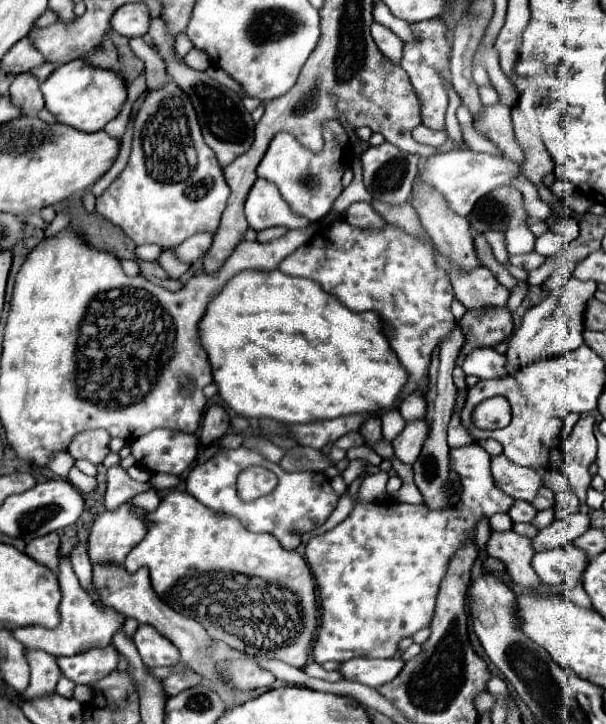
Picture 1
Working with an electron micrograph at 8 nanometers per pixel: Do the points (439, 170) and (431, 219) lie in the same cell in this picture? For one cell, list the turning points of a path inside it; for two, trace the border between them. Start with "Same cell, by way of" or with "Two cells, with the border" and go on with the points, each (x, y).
Two cells, with the border (420, 172), (421, 179), (425, 183), (432, 185), (433, 189), (441, 192), (444, 198), (446, 198), (449, 207), (456, 214), (468, 217)

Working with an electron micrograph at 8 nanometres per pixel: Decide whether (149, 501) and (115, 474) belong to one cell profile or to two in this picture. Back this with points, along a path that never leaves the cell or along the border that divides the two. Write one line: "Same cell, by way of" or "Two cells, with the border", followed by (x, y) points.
Two cells, with the border (129, 501), (138, 494), (141, 494), (145, 491), (156, 489)

